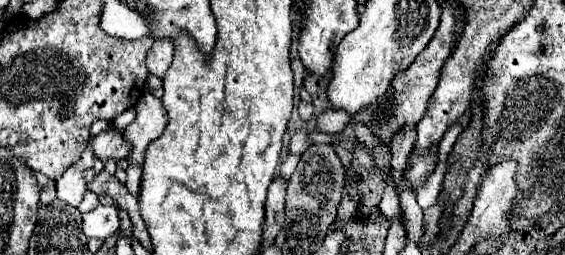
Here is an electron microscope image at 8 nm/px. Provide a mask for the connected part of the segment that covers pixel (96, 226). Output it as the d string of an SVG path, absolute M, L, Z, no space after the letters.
M97 205L91 213L83 215L83 229L87 237L107 239L119 231L119 207L115 205Z

